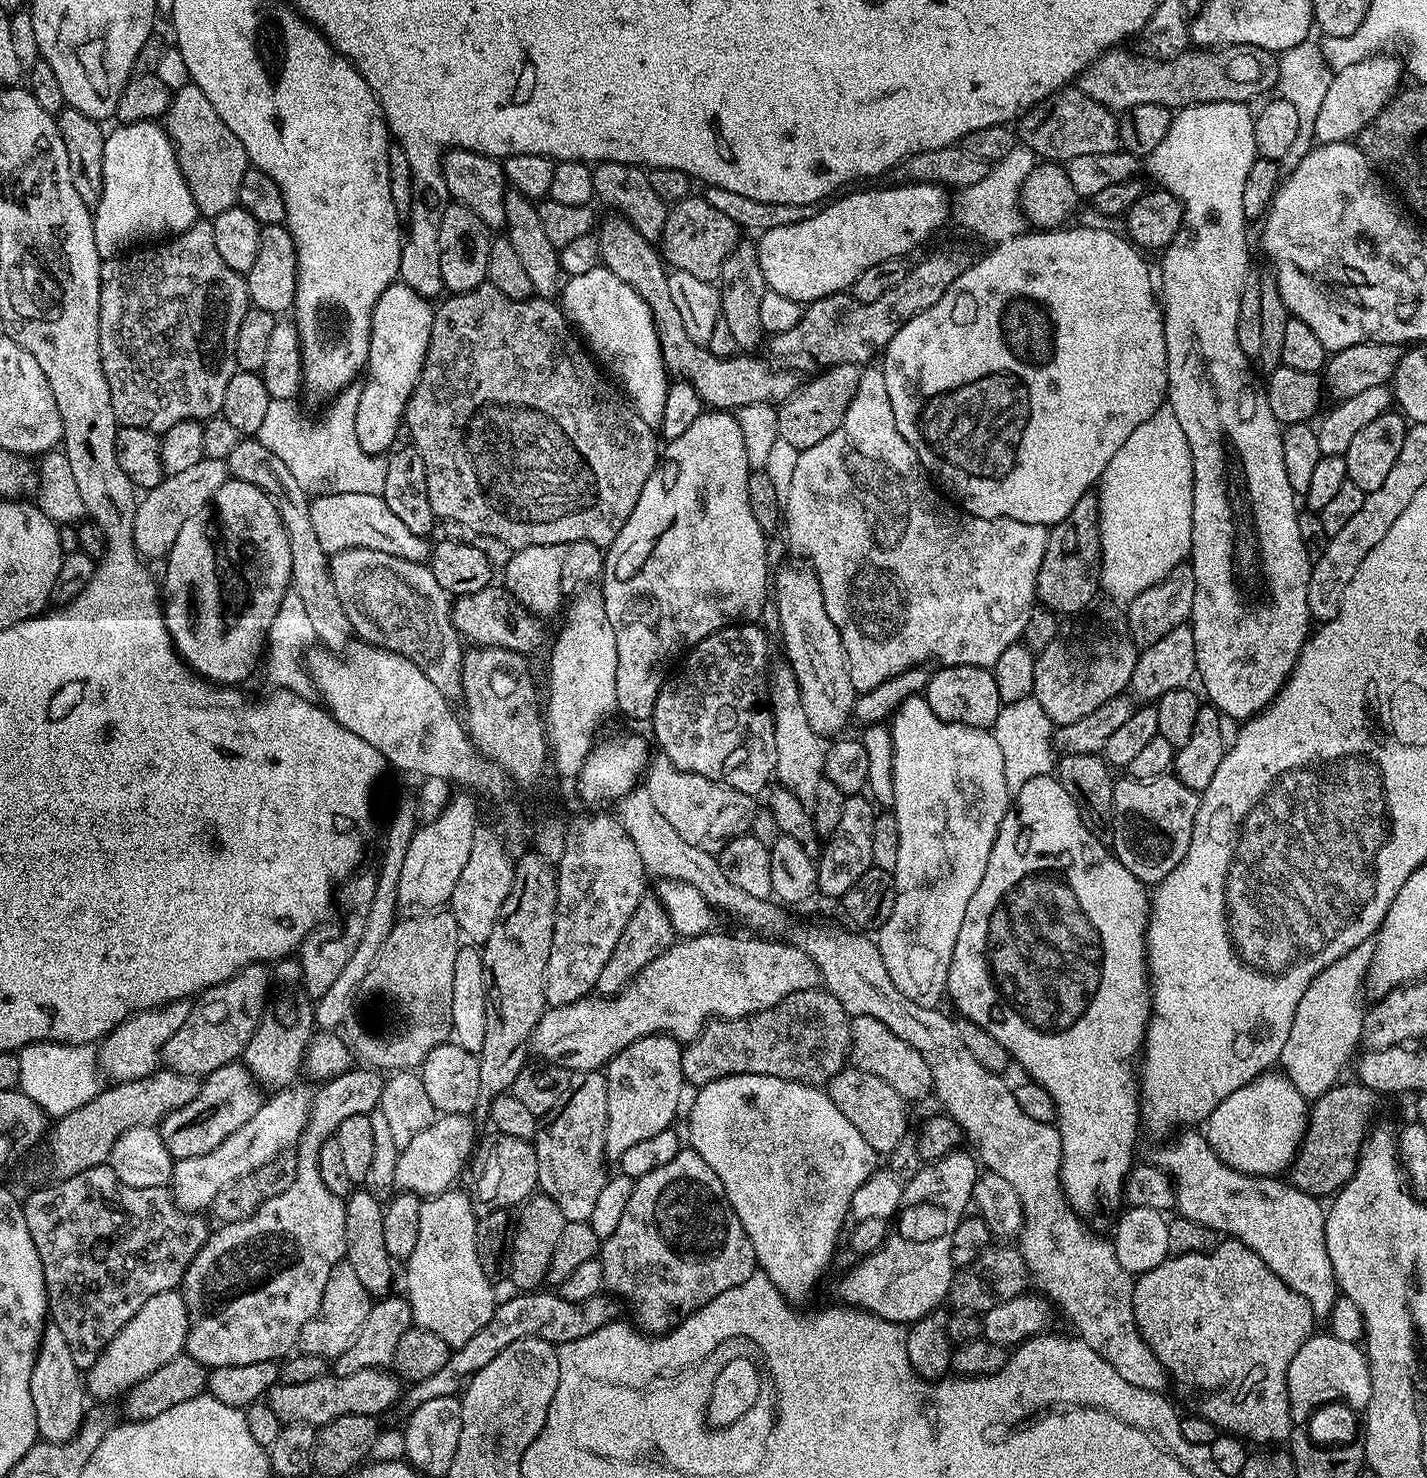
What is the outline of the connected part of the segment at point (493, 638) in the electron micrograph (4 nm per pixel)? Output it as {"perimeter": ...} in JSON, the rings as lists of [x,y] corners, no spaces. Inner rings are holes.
{"perimeter":[[[496,582],[474,594],[462,594],[458,597],[460,639],[472,646],[509,648],[515,652],[532,654],[532,651],[544,640],[544,628],[540,624],[543,624],[541,617],[522,607],[508,593],[507,588]]]}

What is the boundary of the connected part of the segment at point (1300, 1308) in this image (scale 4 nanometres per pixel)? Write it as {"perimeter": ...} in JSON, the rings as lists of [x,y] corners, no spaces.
{"perimeter":[[[1224,1238],[1209,1252],[1182,1254],[1181,1256],[1169,1255],[1167,1260],[1154,1266],[1154,1270],[1139,1273],[1134,1280],[1134,1318],[1142,1338],[1148,1343],[1150,1350],[1154,1350],[1158,1362],[1162,1362],[1169,1377],[1175,1383],[1177,1380],[1178,1383],[1185,1384],[1186,1387],[1196,1391],[1196,1400],[1200,1403],[1199,1415],[1214,1422],[1221,1433],[1239,1436],[1248,1442],[1257,1440],[1262,1444],[1260,1446],[1272,1446],[1275,1445],[1272,1444],[1275,1440],[1287,1441],[1291,1437],[1294,1425],[1288,1401],[1288,1367],[1290,1362],[1294,1362],[1294,1354],[1298,1354],[1300,1347],[1314,1335],[1312,1304],[1292,1288],[1287,1288],[1282,1278],[1278,1278],[1278,1274],[1274,1274],[1274,1270],[1270,1270],[1266,1262],[1262,1262],[1262,1258],[1254,1254],[1254,1250],[1250,1250],[1250,1246],[1246,1246],[1240,1240]]]}

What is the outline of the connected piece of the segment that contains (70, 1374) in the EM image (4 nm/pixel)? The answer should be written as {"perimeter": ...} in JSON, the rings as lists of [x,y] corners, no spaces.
{"perimeter":[[[49,1323],[40,1336],[40,1345],[36,1348],[34,1370],[30,1374],[30,1396],[34,1398],[34,1418],[39,1439],[46,1443],[64,1443],[74,1438],[75,1432],[82,1426],[86,1411],[84,1404],[86,1384],[82,1379],[82,1370],[74,1366],[74,1357],[70,1355],[70,1345],[58,1326]]]}

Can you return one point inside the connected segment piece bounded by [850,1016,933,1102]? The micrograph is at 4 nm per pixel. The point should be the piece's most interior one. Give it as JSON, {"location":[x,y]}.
{"location":[875,1048]}

